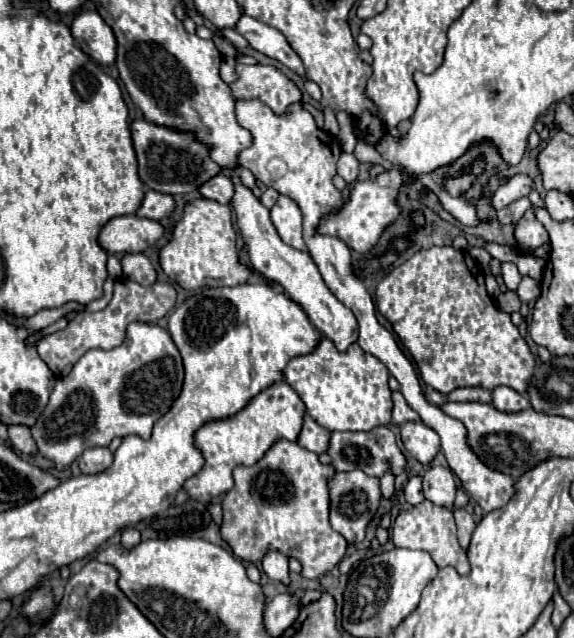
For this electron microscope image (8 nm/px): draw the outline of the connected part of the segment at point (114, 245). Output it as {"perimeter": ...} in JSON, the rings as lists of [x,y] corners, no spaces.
{"perimeter":[[[135,214],[111,218],[101,234],[99,244],[111,254],[143,252],[163,236],[163,226],[157,220],[139,218]]]}

